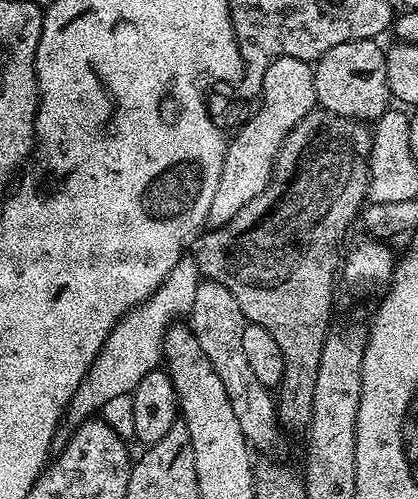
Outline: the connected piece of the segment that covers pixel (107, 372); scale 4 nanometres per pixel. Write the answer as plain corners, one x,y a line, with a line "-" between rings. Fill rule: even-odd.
184,257
168,273
168,277
158,286
153,295
125,315
112,329
112,333
104,341
96,361
86,370
86,376
80,381
72,401
66,406
66,413
58,432
52,437
51,452
63,451
68,445
70,436
81,423
97,416
104,405
108,405
116,397
124,397
133,393
136,385
147,373
159,370
164,359
166,331
175,326
181,317
189,316
200,282
198,266
193,257

